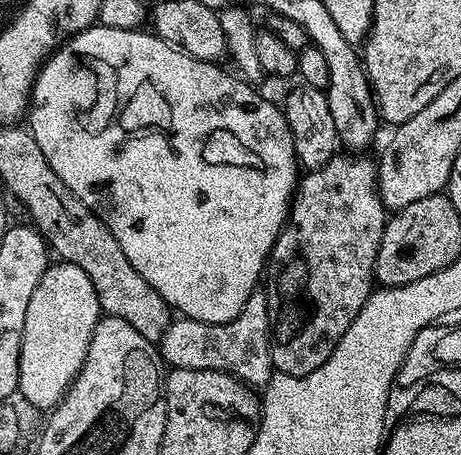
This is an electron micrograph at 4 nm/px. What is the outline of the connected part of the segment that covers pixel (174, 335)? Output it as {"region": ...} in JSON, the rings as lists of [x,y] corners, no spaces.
{"region":[[[257,291],[250,295],[243,311],[226,323],[202,323],[192,317],[173,320],[158,343],[158,352],[172,369],[209,369],[229,373],[249,387],[263,387],[274,372],[272,327],[268,297]]]}

